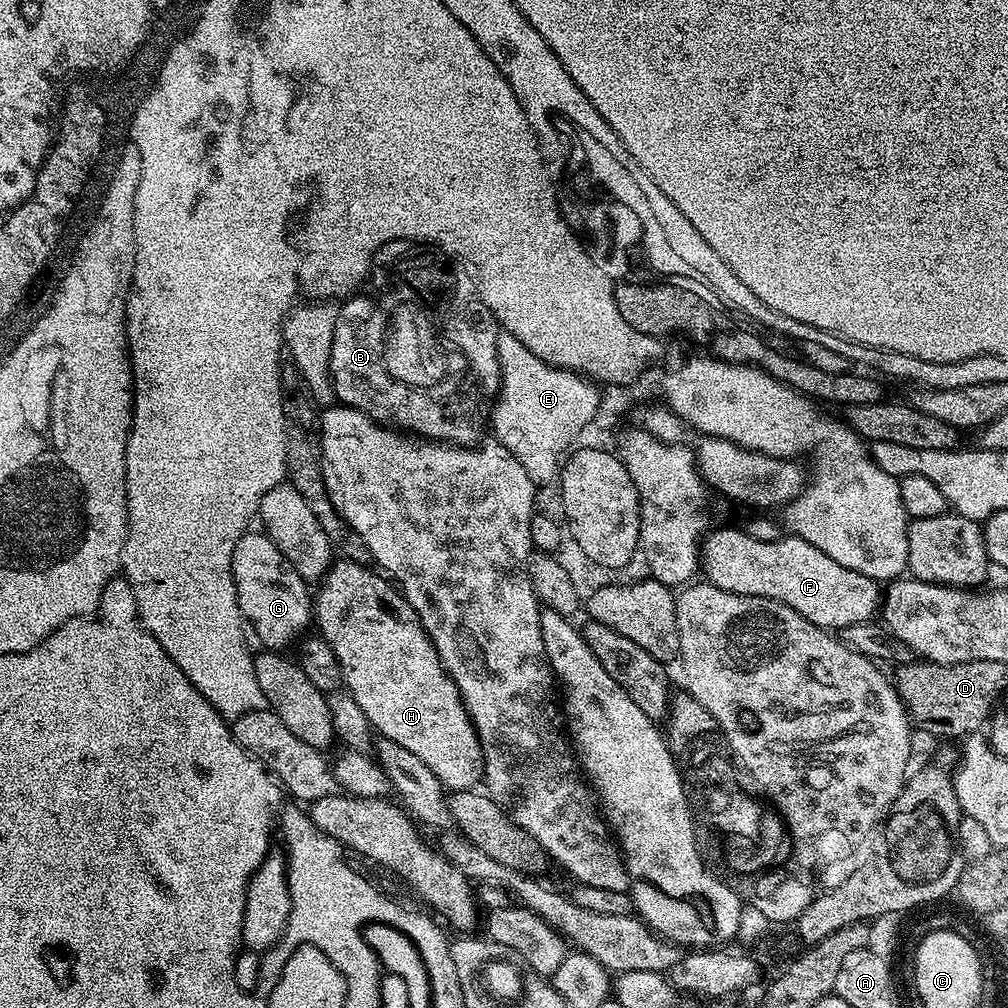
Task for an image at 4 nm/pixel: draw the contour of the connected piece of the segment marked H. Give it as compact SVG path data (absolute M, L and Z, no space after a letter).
M347 558L337 559L324 575L324 579L319 581L317 588L320 589L317 592L315 589L314 592L314 624L320 627L317 628L319 635L323 636L325 642L334 650L336 661L340 664L343 687L354 698L354 702L358 702L358 706L362 706L362 714L366 714L373 729L383 739L398 742L398 746L406 746L406 750L410 750L410 754L422 758L422 762L426 762L426 766L430 766L430 770L434 770L436 777L444 783L445 789L452 792L461 792L467 788L475 789L481 783L484 775L484 752L480 749L480 739L476 733L476 727L472 725L472 719L468 717L468 711L464 705L464 699L460 696L458 686L448 676L443 662L440 661L440 656L436 653L436 647L432 645L432 639L426 634L418 614L410 606L410 602L404 597L403 592L391 579L385 578L379 571L363 564L357 564L356 561Z

